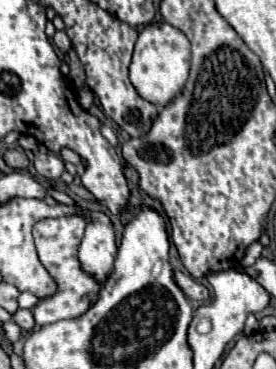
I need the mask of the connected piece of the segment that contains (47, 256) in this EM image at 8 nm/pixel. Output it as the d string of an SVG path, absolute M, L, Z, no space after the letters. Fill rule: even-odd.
M71 214L71 216L61 216L61 218L45 218L45 220L35 222L33 226L32 234L37 252L39 252L39 260L57 284L57 292L49 298L39 300L39 304L33 308L33 316L39 326L47 326L65 318L67 320L79 318L93 306L93 300L97 300L101 282L95 276L87 274L81 268L81 262L77 258L77 248L83 238L83 230L89 222L93 222L93 218L87 214Z

